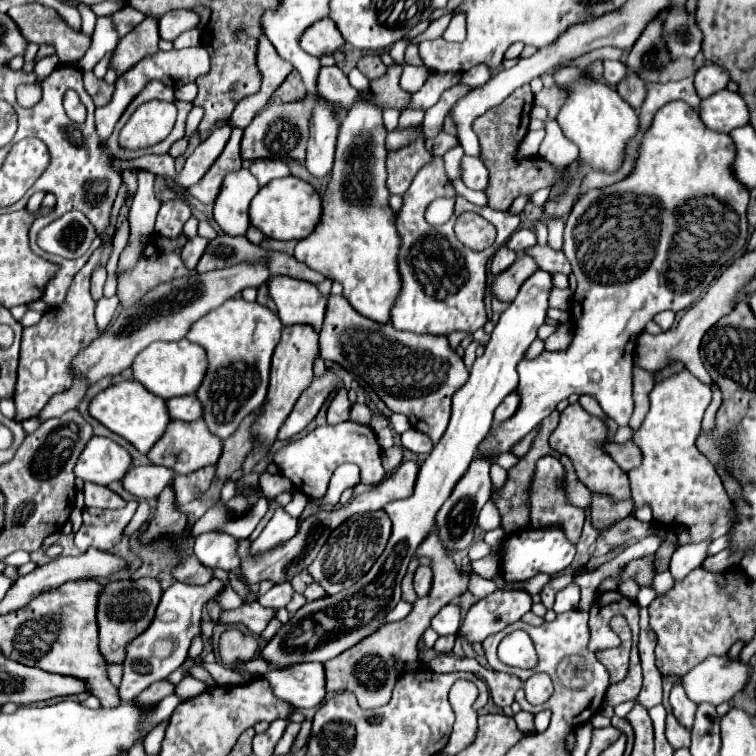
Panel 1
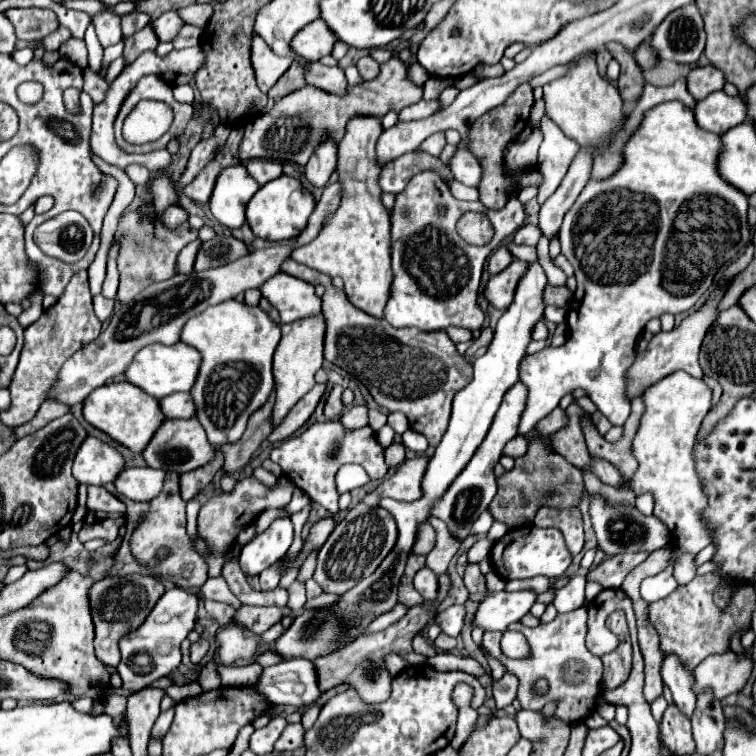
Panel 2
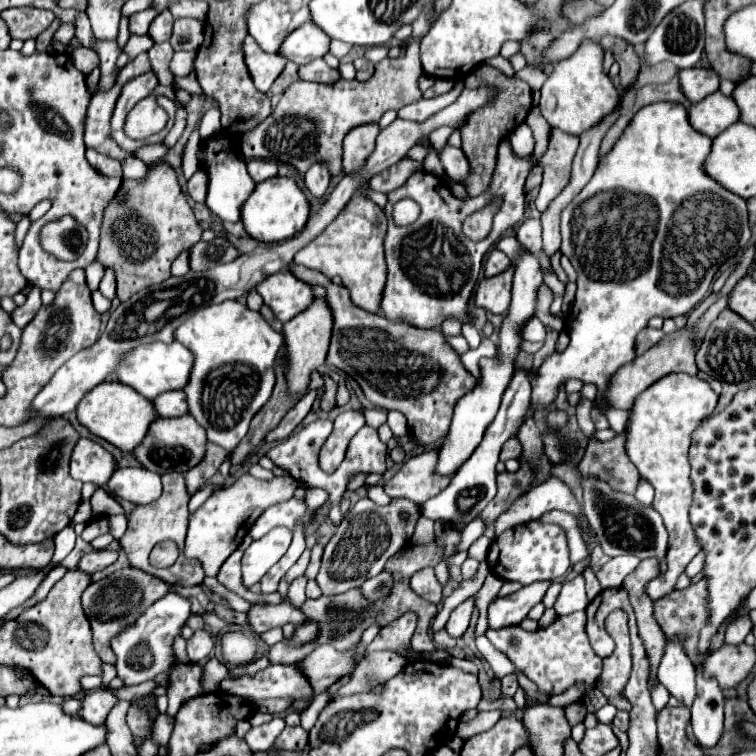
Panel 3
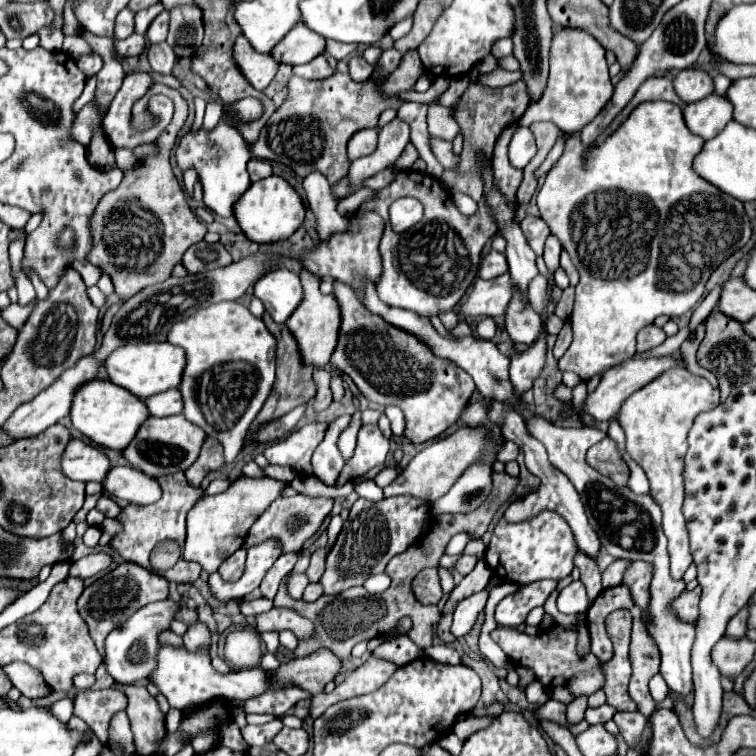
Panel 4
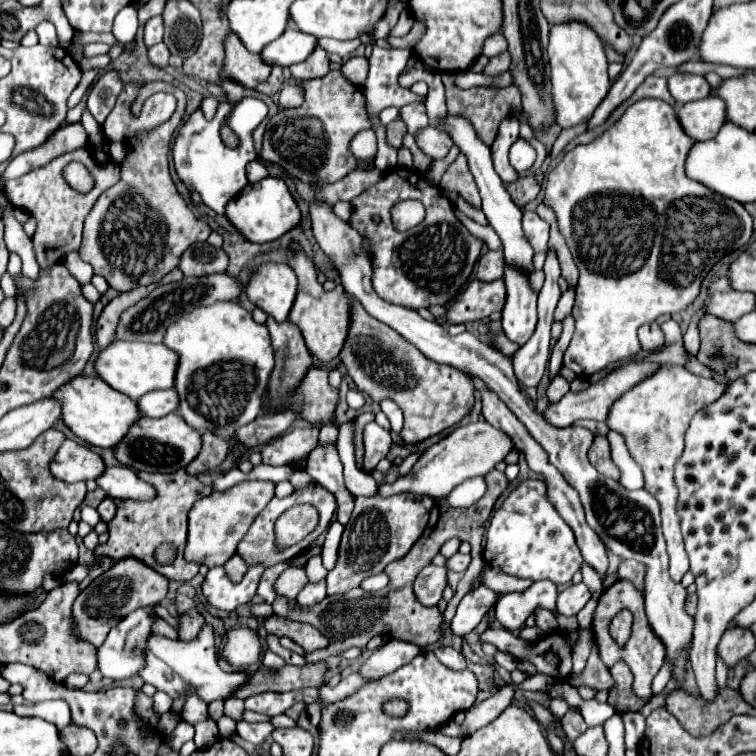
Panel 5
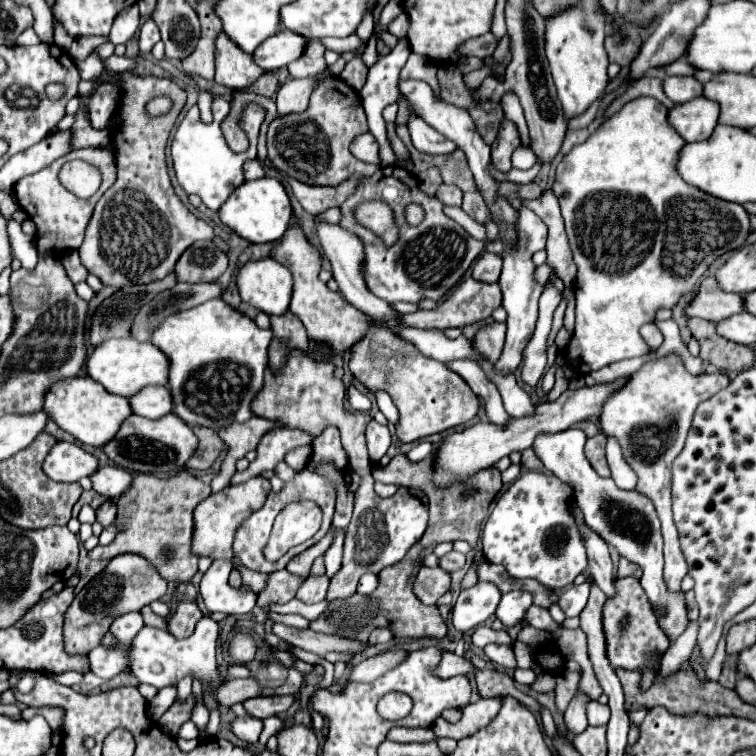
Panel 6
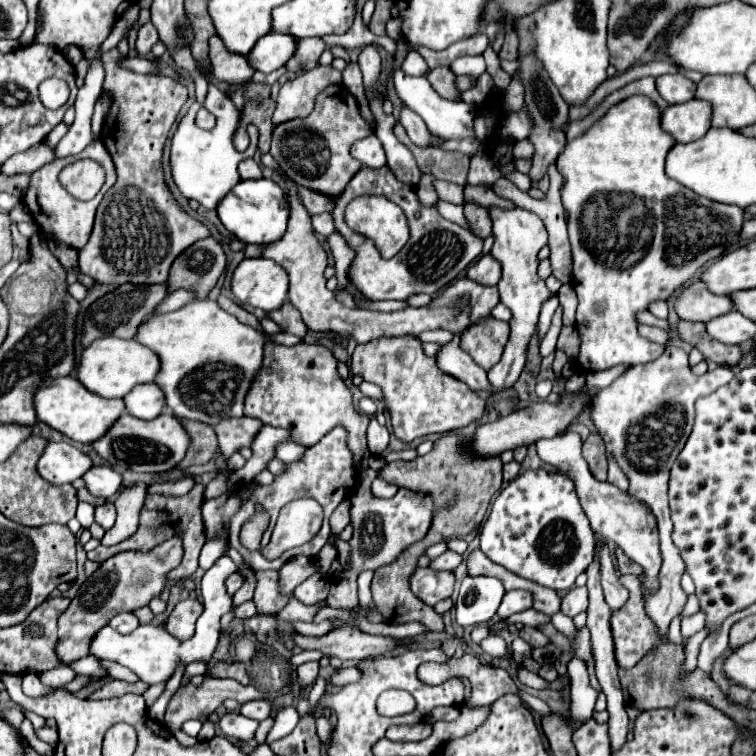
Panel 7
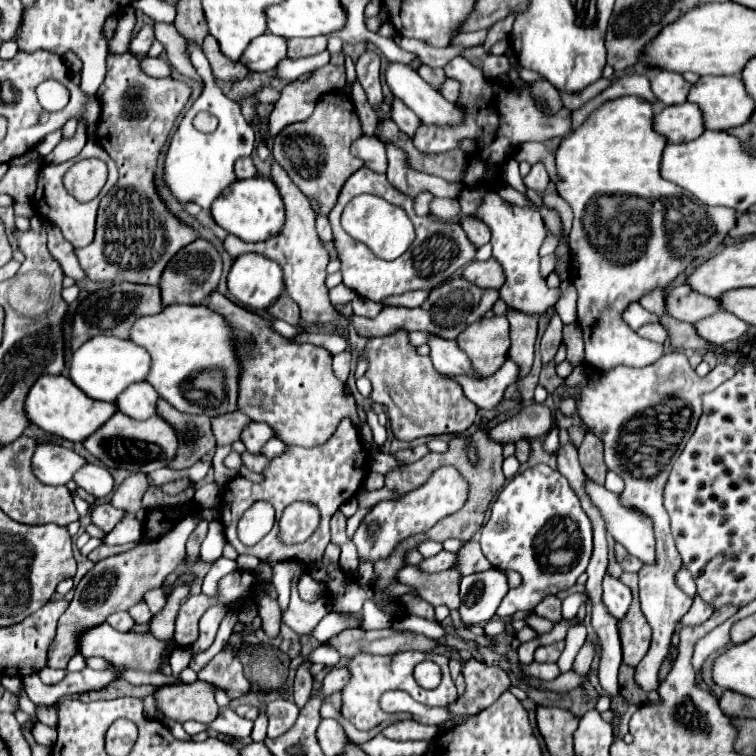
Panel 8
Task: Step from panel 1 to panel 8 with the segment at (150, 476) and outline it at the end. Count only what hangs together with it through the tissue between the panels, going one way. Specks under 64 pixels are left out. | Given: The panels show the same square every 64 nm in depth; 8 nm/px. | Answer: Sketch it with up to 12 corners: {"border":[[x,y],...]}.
{"border":[[86,464],[74,482],[96,498],[114,490],[104,466]]}

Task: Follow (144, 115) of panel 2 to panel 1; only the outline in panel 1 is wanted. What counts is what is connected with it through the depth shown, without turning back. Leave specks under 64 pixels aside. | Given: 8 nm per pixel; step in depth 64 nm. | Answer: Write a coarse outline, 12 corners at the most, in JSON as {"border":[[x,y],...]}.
{"border":[[172,102],[142,104],[118,142],[140,150],[162,142],[176,122]]}

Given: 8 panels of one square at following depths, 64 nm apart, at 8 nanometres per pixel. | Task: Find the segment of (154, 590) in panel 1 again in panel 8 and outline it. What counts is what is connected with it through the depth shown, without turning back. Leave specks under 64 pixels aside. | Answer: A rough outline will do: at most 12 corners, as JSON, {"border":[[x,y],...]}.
{"border":[[196,518],[96,562],[76,586],[48,668],[66,668],[80,636],[130,610],[182,564]]}

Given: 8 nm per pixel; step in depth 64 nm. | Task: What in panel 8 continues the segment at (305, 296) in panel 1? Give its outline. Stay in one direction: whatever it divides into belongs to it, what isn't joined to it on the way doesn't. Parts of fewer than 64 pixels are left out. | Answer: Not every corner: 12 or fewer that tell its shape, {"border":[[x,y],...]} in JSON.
{"border":[[242,254],[228,274],[240,304],[264,310],[282,296],[284,272]]}

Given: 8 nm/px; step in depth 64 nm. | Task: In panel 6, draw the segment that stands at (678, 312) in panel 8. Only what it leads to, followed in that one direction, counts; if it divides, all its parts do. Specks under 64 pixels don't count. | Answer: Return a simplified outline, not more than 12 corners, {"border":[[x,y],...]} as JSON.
{"border":[[706,276],[688,316],[720,322],[746,310],[740,294]]}

